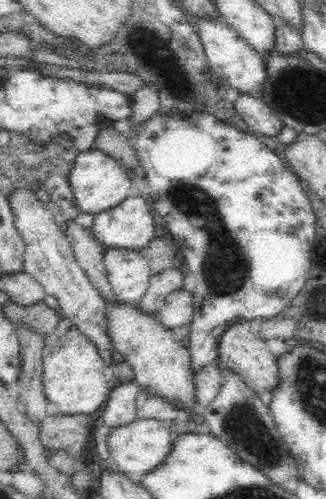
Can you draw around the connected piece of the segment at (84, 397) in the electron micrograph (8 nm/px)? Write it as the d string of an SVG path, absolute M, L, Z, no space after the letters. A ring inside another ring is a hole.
M67 318L45 338L41 363L43 391L49 402L59 406L59 413L89 415L107 401L112 385L104 374L106 363L97 346Z

